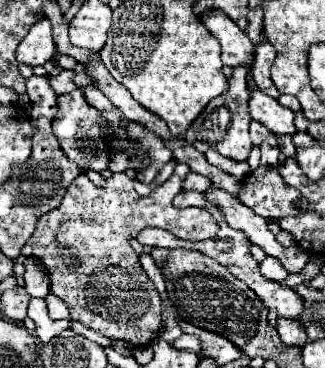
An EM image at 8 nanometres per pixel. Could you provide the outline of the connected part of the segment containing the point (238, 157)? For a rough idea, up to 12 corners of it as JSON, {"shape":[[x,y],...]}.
{"shape":[[247,67],[191,123],[183,139],[247,161]]}

